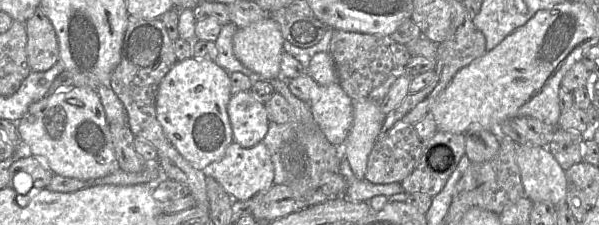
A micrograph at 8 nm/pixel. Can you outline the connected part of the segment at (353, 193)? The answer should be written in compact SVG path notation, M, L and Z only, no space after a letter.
M345 158L341 161L339 174L344 177L347 183L347 190L343 194L343 199L347 201L366 202L378 195L389 197L396 193L405 192L400 183L374 184L366 179L357 179Z

